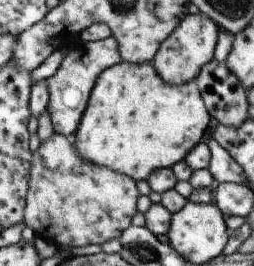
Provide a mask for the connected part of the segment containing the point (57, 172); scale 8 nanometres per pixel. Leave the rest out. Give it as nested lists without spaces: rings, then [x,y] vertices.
[[[55,132],[47,140],[41,141],[37,150],[30,155],[27,184],[22,211],[23,224],[32,228],[36,237],[49,240],[57,247],[100,245],[111,238],[118,239],[137,212],[135,200],[140,195],[134,180],[111,169],[82,161],[77,156],[70,138]]]

